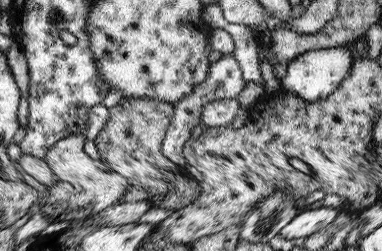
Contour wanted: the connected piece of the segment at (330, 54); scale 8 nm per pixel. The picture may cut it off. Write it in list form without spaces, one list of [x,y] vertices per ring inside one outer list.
[[[345,45],[330,49],[310,50],[288,64],[286,74],[284,78],[281,78],[280,84],[282,88],[294,91],[304,101],[320,101],[335,92],[336,88],[350,76],[354,65],[352,50]]]

